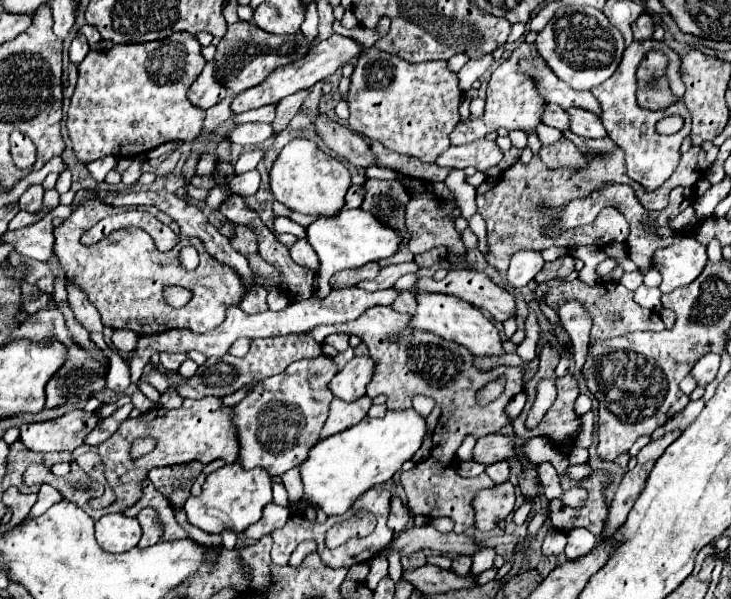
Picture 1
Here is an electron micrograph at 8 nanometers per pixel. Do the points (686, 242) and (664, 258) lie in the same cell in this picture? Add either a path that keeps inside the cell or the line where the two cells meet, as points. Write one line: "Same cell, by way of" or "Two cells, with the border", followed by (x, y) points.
Same cell, by way of (681, 261)

